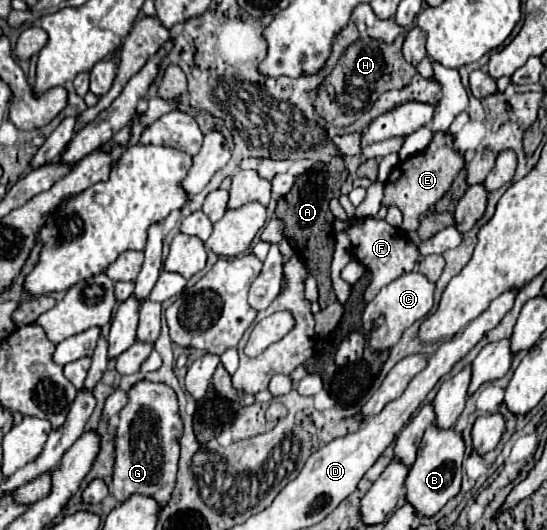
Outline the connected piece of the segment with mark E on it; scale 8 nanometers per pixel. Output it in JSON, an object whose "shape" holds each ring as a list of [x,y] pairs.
{"shape":[[[436,132],[430,146],[424,152],[406,158],[388,174],[388,180],[384,182],[382,204],[398,206],[398,210],[404,216],[404,222],[402,222],[404,232],[418,230],[422,214],[450,190],[456,174],[462,168],[464,168],[464,154],[454,148],[454,136],[450,136],[446,132]]]}

